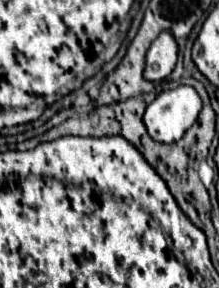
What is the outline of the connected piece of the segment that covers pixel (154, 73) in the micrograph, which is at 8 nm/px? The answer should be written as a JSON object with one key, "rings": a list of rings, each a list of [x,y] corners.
{"rings":[[[162,31],[162,35],[158,35],[150,45],[146,57],[148,57],[148,63],[144,67],[144,79],[164,81],[174,71],[176,57],[178,57],[178,45],[174,43],[174,37]]]}

